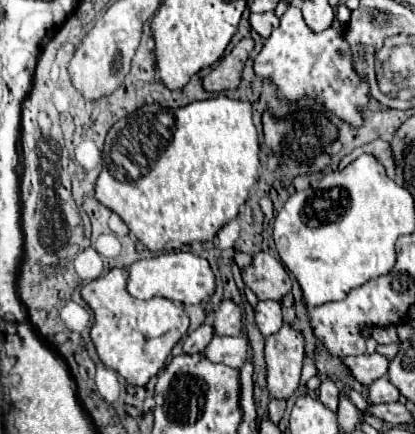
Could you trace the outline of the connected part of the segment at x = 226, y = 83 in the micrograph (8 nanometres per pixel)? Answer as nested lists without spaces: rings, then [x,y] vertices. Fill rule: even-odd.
[[[245,37],[241,39],[229,55],[225,55],[219,65],[203,79],[203,89],[213,91],[225,91],[225,89],[237,89],[241,81],[241,71],[245,67],[245,61],[249,53],[253,51],[253,39]]]

